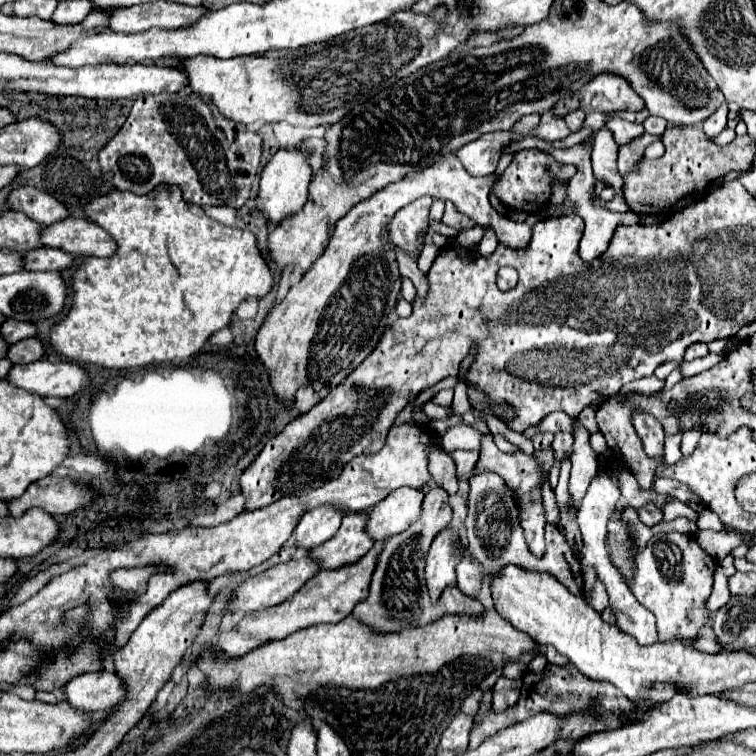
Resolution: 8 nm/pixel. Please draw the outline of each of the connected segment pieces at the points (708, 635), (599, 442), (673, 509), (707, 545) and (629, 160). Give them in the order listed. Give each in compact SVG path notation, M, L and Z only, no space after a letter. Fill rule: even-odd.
M704 628L704 634L700 634L698 640L694 640L694 642L682 642L682 644L690 646L690 648L700 648L704 652L714 652L714 654L722 650L722 646L718 644L718 638L716 638L712 628Z
M600 431L590 435L590 445L597 454L606 455L609 451L605 438Z
M678 500L668 502L668 504L664 506L664 520L674 520L674 518L678 518L678 516L684 516L684 518L688 518L688 520L692 520L692 522L698 520L698 514L696 514L694 510L690 510L690 506L686 506L686 504L678 502Z
M698 530L696 538L702 550L710 554L716 562L724 560L732 548L744 544L744 538L737 534L724 534L724 532L714 532L714 530Z
M642 134L642 138L638 138L638 142L634 142L634 146L622 146L620 154L618 154L618 168L622 178L628 175L628 172L638 164L638 160L642 160L644 156L644 148L654 142L656 138L650 134Z

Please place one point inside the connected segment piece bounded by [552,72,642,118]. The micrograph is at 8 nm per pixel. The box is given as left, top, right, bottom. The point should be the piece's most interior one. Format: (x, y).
(607, 92)

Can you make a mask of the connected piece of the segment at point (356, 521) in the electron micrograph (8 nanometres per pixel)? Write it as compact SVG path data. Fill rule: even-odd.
M346 514L338 532L320 546L310 548L308 556L322 566L320 570L336 570L354 564L374 546L374 540L364 534L364 528L366 514Z

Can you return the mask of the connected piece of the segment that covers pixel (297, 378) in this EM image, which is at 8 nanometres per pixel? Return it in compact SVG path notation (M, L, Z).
M450 152L428 168L388 184L338 220L334 236L310 272L270 310L256 336L256 352L270 372L270 384L286 404L294 402L294 394L302 386L316 390L336 386L356 370L380 342L402 286L392 242L388 240L388 224L406 204L420 196L450 200L458 212L476 220L478 226L492 228L502 246L520 250L530 244L532 226L542 218L532 214L524 222L512 222L508 216L498 214L488 200L490 184L492 180L470 176L456 154Z

